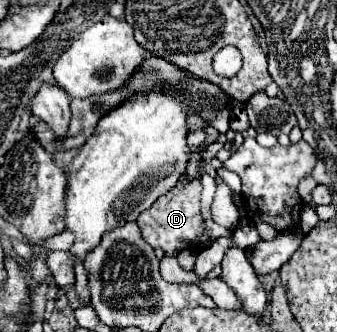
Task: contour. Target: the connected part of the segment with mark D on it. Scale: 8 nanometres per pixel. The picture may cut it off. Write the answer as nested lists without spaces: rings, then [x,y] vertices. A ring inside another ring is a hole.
[[[182,178],[166,196],[158,198],[156,204],[152,204],[152,208],[144,210],[144,214],[140,214],[140,218],[136,218],[136,222],[142,230],[142,238],[152,248],[158,248],[158,246],[164,248],[164,252],[168,256],[176,256],[180,250],[194,244],[202,236],[200,192],[202,192],[200,180],[186,182],[186,178]]]

